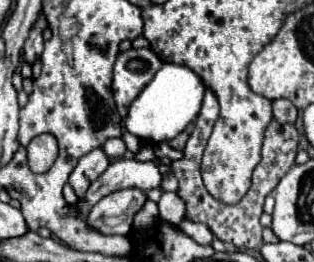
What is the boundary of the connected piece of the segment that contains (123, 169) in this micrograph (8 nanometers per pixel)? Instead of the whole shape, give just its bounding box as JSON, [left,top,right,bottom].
[73,157,161,217]

